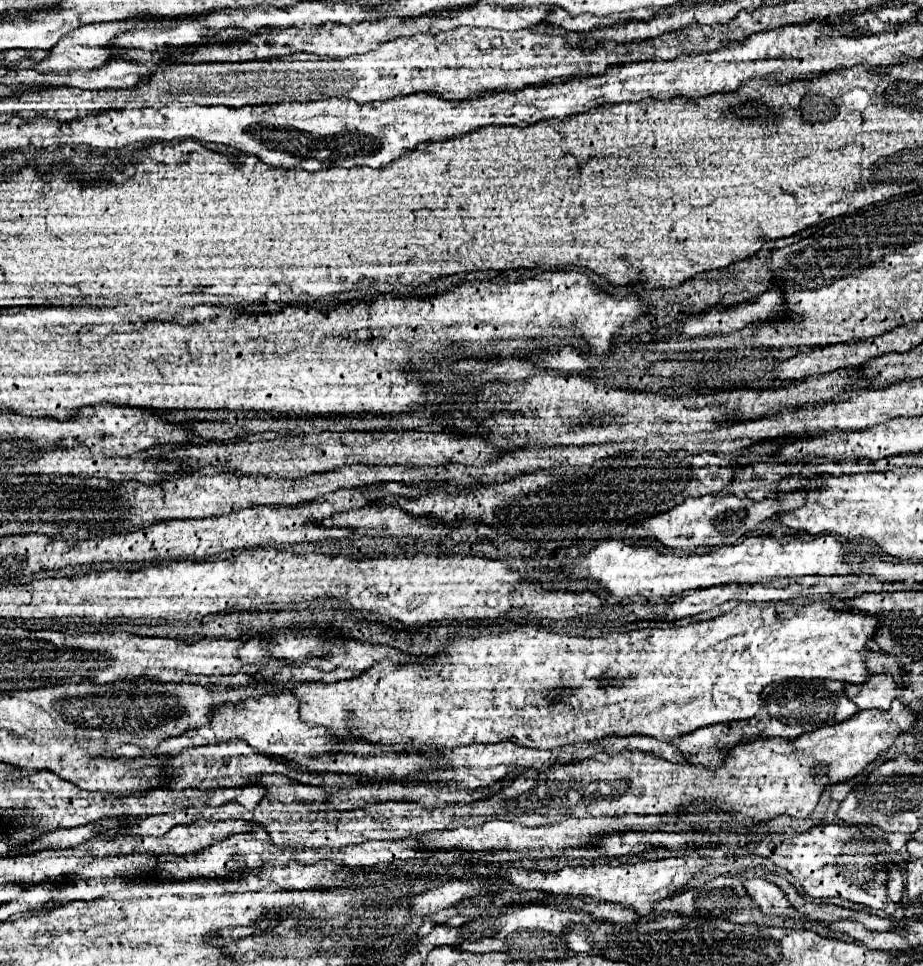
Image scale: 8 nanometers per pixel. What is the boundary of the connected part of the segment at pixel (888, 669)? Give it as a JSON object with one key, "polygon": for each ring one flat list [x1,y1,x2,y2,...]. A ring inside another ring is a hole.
{"polygon":[[870,651,870,655,868,655,866,661,868,661,866,665,868,665,868,673,870,673,870,675,886,673,886,675,890,675,896,683,902,681,900,675,904,675,904,671,902,671,902,665,900,665,894,657,888,657,888,655,878,653,878,651]]}

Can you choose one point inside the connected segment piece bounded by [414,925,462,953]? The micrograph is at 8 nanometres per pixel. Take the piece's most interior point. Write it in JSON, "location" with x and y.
{"location":[439,935]}

